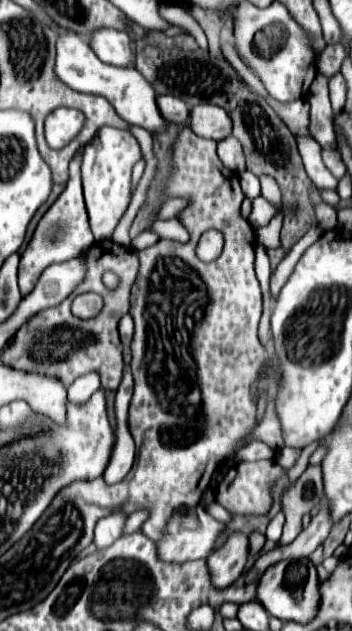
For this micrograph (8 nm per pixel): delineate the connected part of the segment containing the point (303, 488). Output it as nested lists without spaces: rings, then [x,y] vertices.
[[[309,465],[303,475],[289,485],[281,495],[281,511],[285,515],[283,537],[279,543],[287,545],[301,533],[301,519],[305,513],[323,501],[323,475],[321,465]]]

